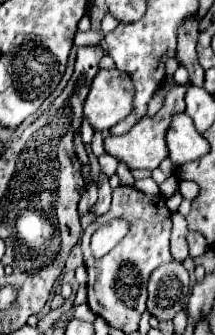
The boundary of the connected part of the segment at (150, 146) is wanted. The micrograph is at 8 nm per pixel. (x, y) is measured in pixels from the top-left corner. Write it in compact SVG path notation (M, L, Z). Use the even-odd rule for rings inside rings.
M176 87L172 93L168 93L164 107L154 115L154 117L142 117L128 133L124 135L110 135L104 139L104 147L110 155L116 159L124 161L130 169L156 169L166 157L168 157L168 147L166 147L166 131L172 125L174 115L184 113L184 87Z

